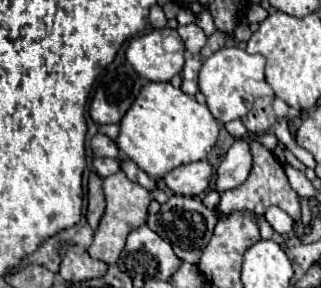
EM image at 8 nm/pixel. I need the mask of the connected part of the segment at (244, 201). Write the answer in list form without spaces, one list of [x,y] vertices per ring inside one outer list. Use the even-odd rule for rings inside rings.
[[[251,143],[251,153],[253,153],[253,171],[249,175],[249,179],[235,187],[235,189],[229,189],[221,195],[221,201],[219,201],[219,209],[223,215],[227,213],[233,213],[233,211],[241,211],[241,209],[247,209],[247,211],[255,211],[259,217],[261,217],[261,237],[263,239],[269,239],[269,229],[267,229],[267,221],[263,217],[263,211],[271,205],[277,205],[281,207],[283,211],[287,211],[291,215],[293,221],[299,221],[301,219],[301,205],[299,205],[299,195],[293,191],[293,187],[289,185],[289,179],[285,175],[285,169],[281,165],[281,161],[269,151],[265,149],[261,143]]]

